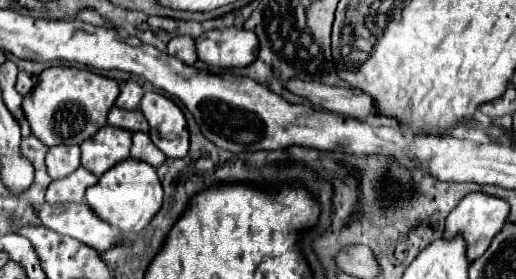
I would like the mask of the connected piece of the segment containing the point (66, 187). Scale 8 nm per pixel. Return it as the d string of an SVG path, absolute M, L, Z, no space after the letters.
M79 167L79 171L73 171L69 177L51 181L45 199L47 199L47 203L67 203L67 201L81 203L87 187L91 187L95 183L97 183L97 177L91 175L87 169Z

